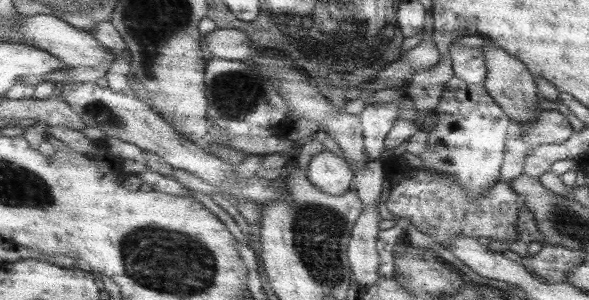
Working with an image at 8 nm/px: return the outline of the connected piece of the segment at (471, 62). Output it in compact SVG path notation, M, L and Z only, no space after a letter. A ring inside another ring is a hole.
M451 43L451 67L455 79L467 83L467 85L481 85L487 75L487 67L483 61L483 55L479 49L467 49L467 47L455 47Z

